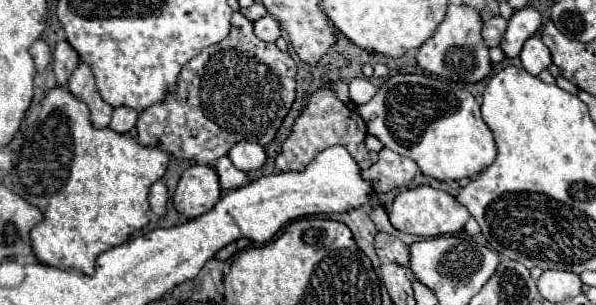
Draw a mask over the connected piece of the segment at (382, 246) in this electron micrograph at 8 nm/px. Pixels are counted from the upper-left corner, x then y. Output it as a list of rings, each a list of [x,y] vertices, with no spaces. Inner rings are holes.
[[[379,231],[377,235],[375,235],[375,251],[377,251],[377,255],[383,259],[383,261],[391,261],[391,263],[401,263],[401,265],[409,265],[409,247],[401,241],[401,239],[397,239],[397,237],[393,237],[393,235],[389,235],[389,233],[383,233],[383,231]]]

